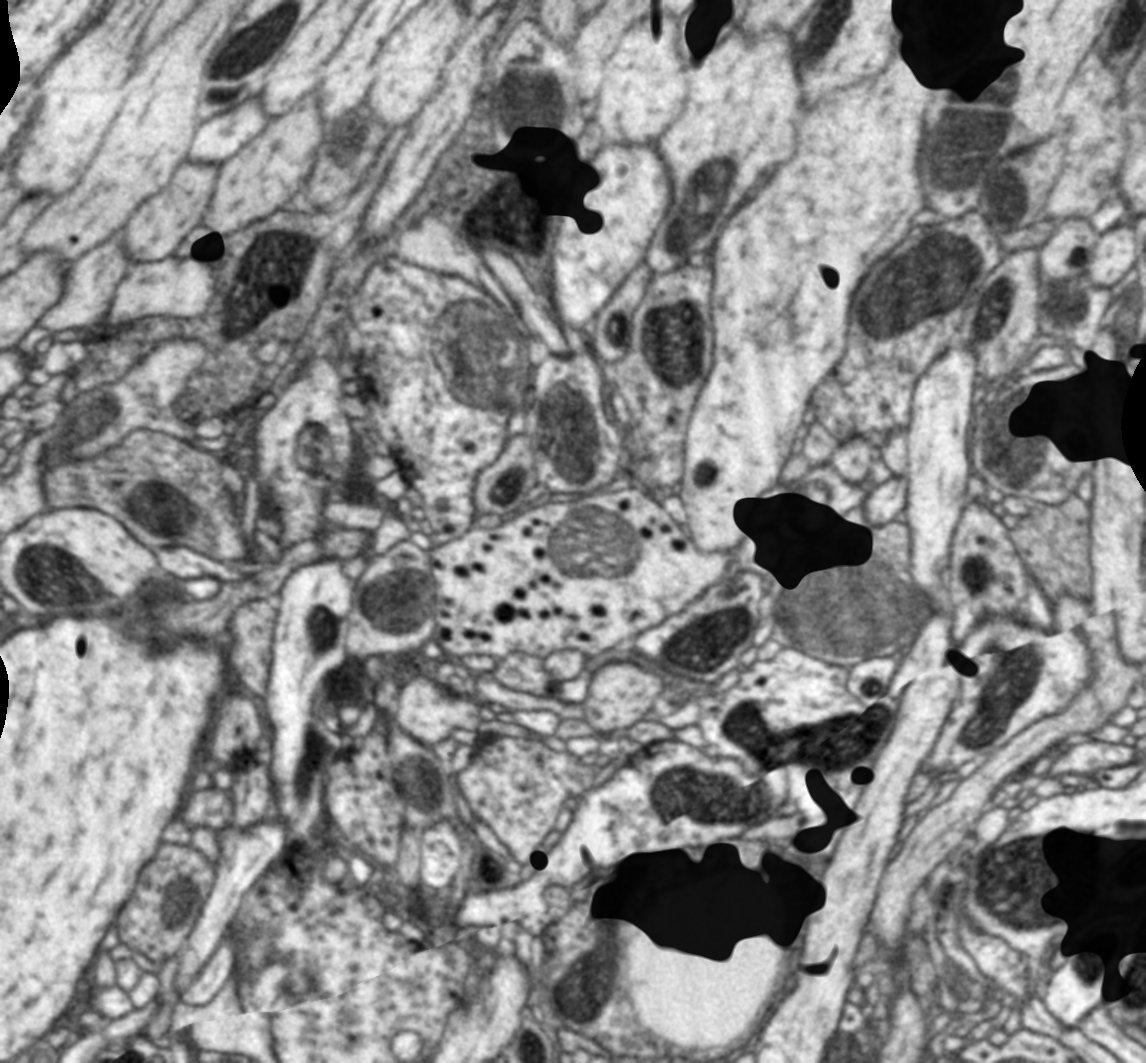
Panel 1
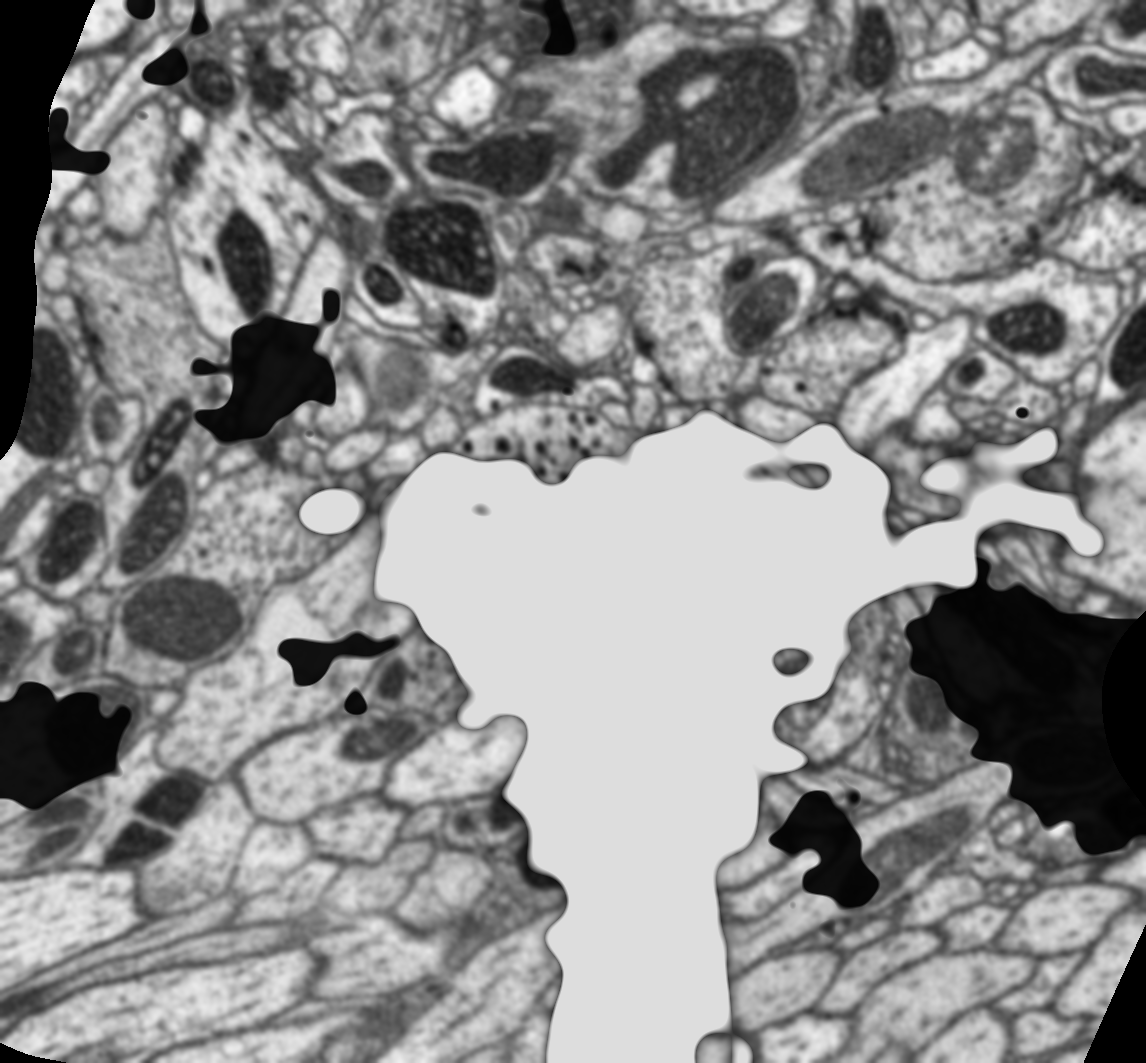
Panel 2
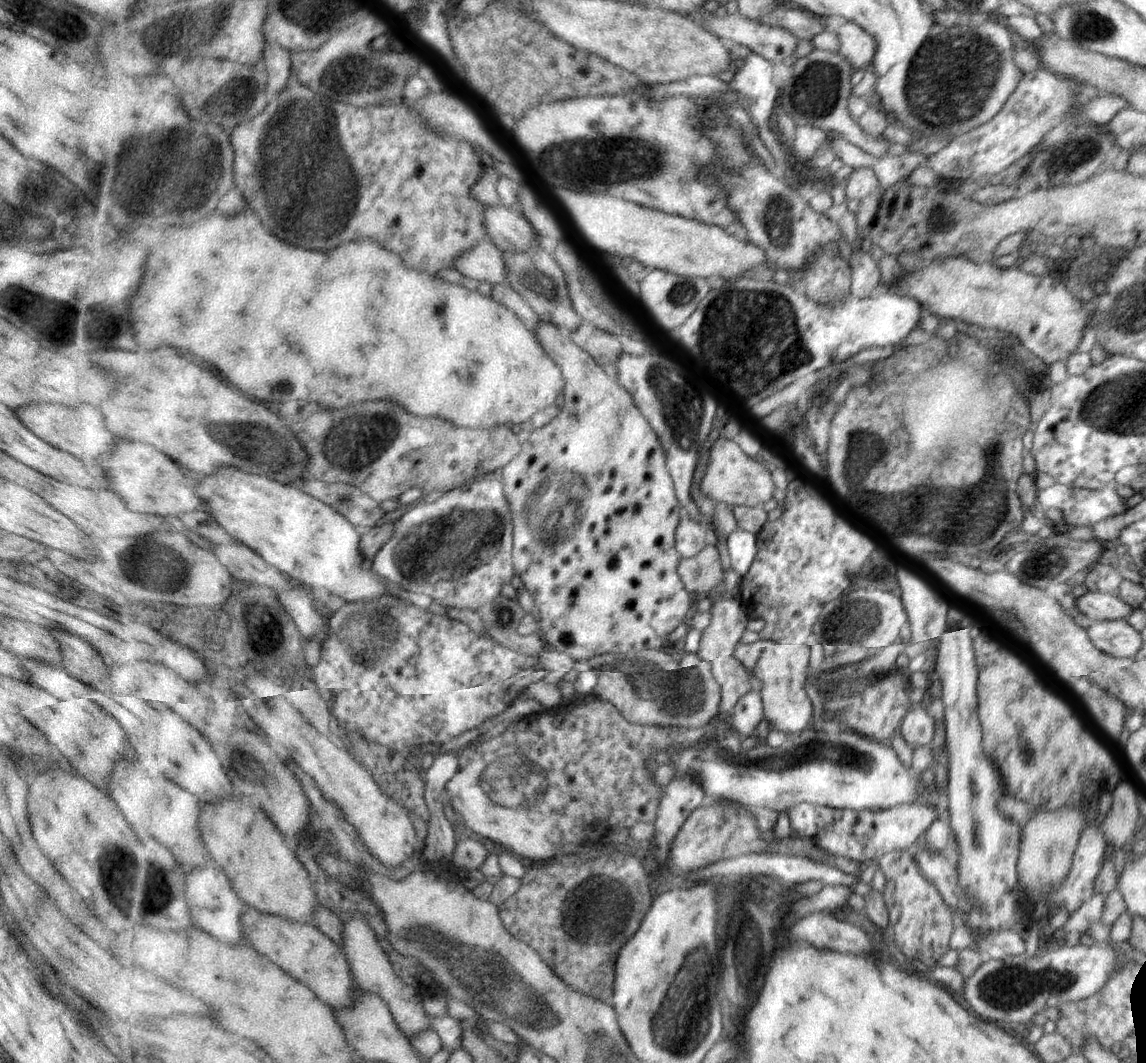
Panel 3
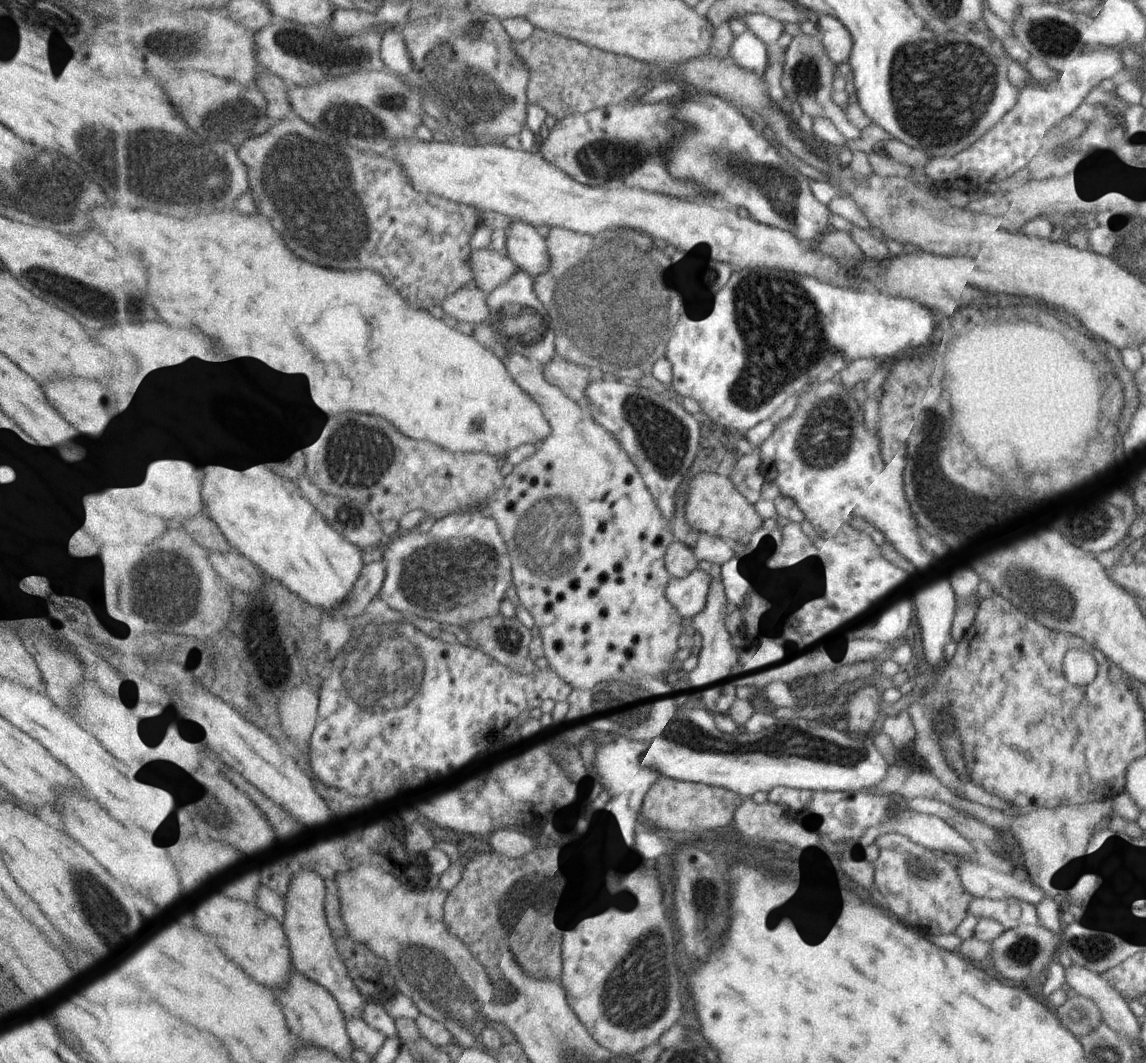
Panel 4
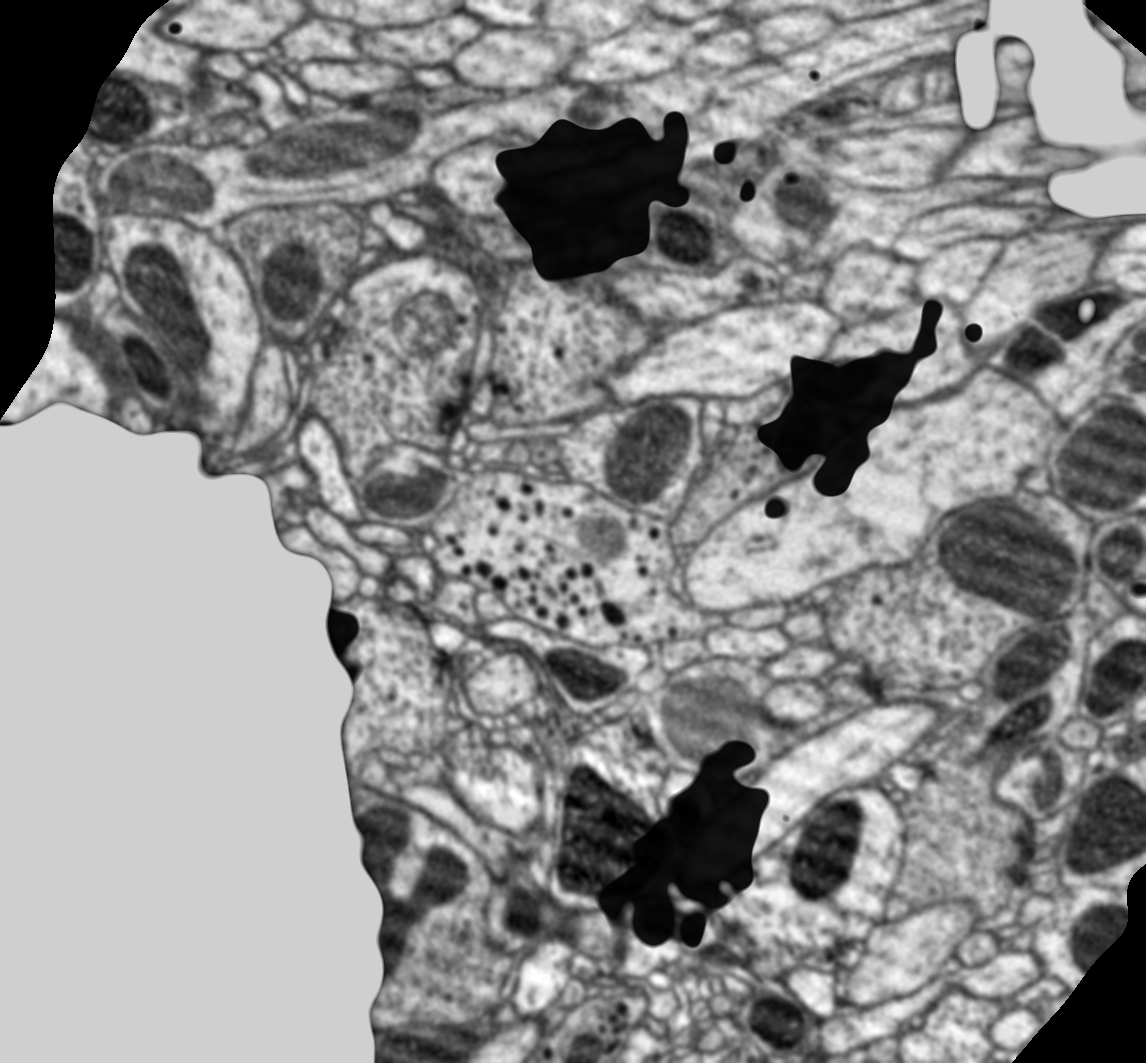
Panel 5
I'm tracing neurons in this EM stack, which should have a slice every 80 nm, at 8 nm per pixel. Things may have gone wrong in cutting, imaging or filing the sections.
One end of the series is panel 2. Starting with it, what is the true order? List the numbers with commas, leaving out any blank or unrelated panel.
2, 5, 3, 4, 1

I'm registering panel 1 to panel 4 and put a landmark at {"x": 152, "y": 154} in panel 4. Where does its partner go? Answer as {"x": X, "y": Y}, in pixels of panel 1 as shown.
{"x": 974, "y": 137}

